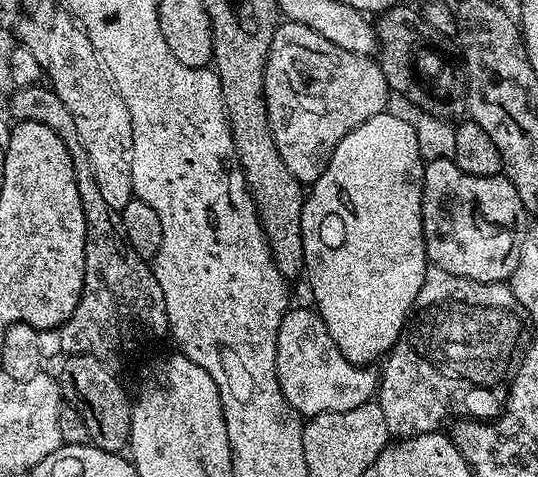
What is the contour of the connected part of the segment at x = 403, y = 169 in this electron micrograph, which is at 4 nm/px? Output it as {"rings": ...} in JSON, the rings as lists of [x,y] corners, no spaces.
{"rings":[[[385,111],[366,119],[358,127],[354,127],[334,147],[334,151],[328,157],[328,166],[322,171],[322,175],[307,190],[302,207],[302,239],[304,240],[304,273],[308,277],[308,285],[312,288],[314,308],[320,314],[322,323],[326,323],[326,331],[330,331],[330,339],[338,343],[338,351],[350,359],[350,363],[371,366],[372,361],[379,362],[387,353],[395,347],[400,333],[408,323],[412,311],[414,299],[418,299],[418,291],[422,291],[424,276],[429,267],[428,252],[424,249],[424,228],[422,227],[422,187],[424,186],[424,156],[418,151],[418,139],[414,135],[414,127],[411,121],[398,119],[395,112]]]}

